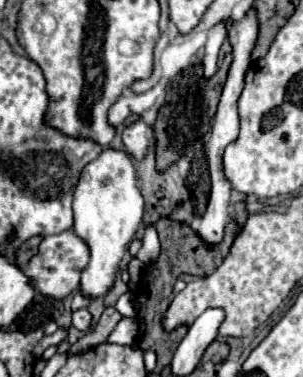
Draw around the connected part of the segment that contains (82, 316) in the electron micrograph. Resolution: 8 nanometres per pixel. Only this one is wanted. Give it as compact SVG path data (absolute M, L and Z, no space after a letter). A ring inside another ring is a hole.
M81 308L81 310L75 310L73 312L73 326L79 328L79 330L89 330L89 322L91 322L91 314L87 312L87 308Z

